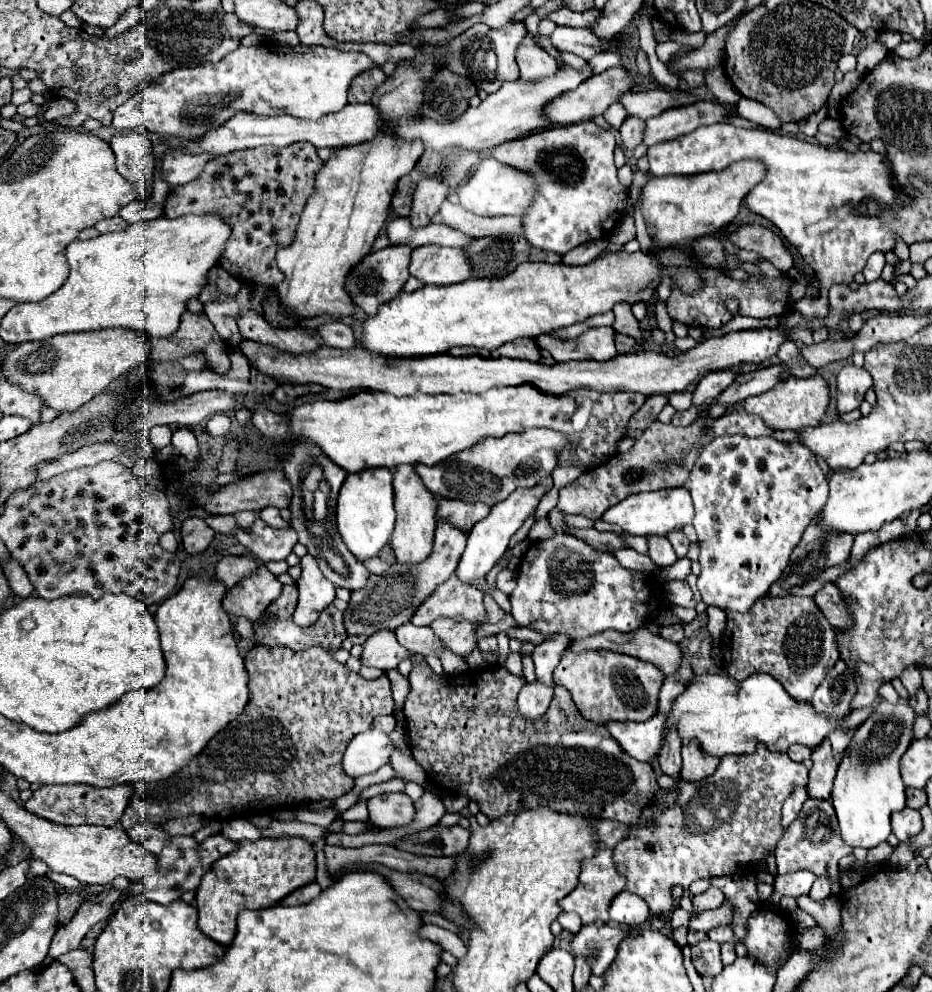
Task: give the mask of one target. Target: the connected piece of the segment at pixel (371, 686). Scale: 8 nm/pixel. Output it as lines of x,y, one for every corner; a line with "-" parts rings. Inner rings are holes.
254,646
244,656
246,670
250,674
250,700
238,720
232,720
214,740
202,750
174,780
162,780
162,784
134,784
134,794
120,820
124,830
142,822
166,822
182,816
202,816
208,820
228,820
234,814
246,810
274,810
300,804
304,800
314,802
322,798
338,798
352,790
354,780
342,772
342,754
356,734
366,732
376,716
392,714
394,700
390,682
386,676
376,680
364,680
356,672
338,664
324,648
308,648
294,652
286,646
266,648

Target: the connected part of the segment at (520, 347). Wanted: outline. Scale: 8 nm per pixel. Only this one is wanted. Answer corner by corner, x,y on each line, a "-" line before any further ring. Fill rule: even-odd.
522,338
522,340
514,340
510,344
504,344
498,350
482,350
482,348
452,348
448,350
450,356
482,356
482,358
522,358
522,360
530,360
530,362
538,362
540,360
540,352
538,346
532,338

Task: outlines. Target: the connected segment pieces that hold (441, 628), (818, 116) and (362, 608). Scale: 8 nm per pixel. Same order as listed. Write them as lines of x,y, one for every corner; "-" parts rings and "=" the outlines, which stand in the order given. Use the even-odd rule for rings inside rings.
436,620
430,628
458,656
468,656
476,648
476,628
466,620
=
824,106
822,110
818,110
816,114
808,116
806,120
800,120
800,122
798,122
798,128
800,128
800,132
802,132
804,136
812,138
812,136
818,132
818,124
820,124
824,118
826,118
826,106
=
438,522
438,530
434,536
434,546
430,556
422,564
414,564
414,568
406,568
404,564
392,564
384,574
370,574
366,588
358,592
350,592
348,610
344,612
346,632
352,644
364,644
368,636
380,630
396,630
398,626
410,622
414,616
414,608
422,602
422,596
428,596
442,580
448,580
450,574
456,570
458,560
466,546
466,534
458,528

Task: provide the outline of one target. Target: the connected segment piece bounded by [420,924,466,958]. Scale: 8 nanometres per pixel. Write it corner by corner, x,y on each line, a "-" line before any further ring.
424,924
424,926
420,928
420,936
422,936
422,938
428,938
428,940
432,940
432,942
436,942
436,944
440,944
444,950
448,950
448,952
450,952
452,956
456,956
456,958
462,958
462,956
466,954
466,946
464,946
464,942
460,940
460,936
448,932
448,930
440,928
440,926

